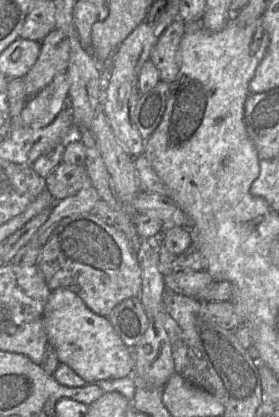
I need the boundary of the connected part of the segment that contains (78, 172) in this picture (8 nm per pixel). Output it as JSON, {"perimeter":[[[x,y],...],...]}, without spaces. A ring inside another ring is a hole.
{"perimeter":[[[60,162],[44,179],[44,187],[58,202],[90,186],[91,180],[84,165]]]}

